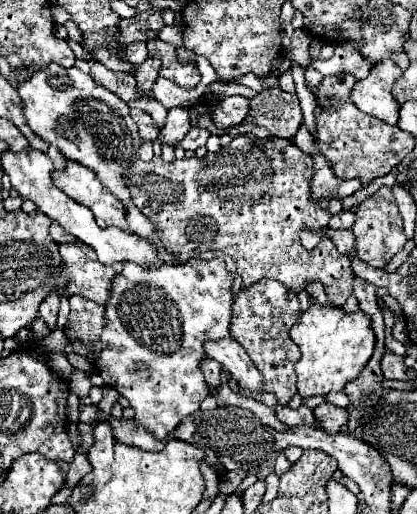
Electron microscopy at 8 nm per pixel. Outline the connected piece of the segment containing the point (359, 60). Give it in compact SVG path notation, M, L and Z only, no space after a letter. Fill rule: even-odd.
M349 43L337 45L335 55L327 61L311 61L313 69L321 71L323 75L333 75L333 73L351 73L357 79L365 79L371 71L371 63L367 63L367 59Z

